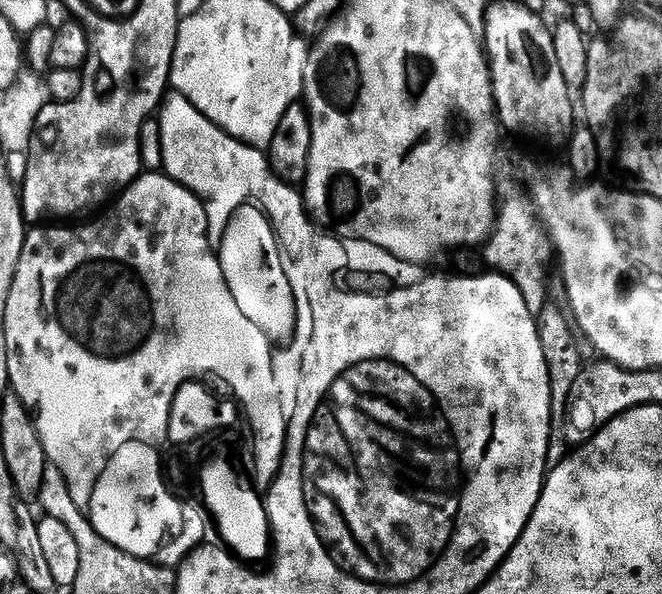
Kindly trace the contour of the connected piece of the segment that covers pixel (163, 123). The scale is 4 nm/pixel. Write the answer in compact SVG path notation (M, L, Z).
M172 90L164 96L158 109L160 116L160 160L163 171L183 188L195 192L205 201L221 200L233 210L239 209L253 191L254 180L248 177L253 149L227 136L217 124L210 122L181 92Z

